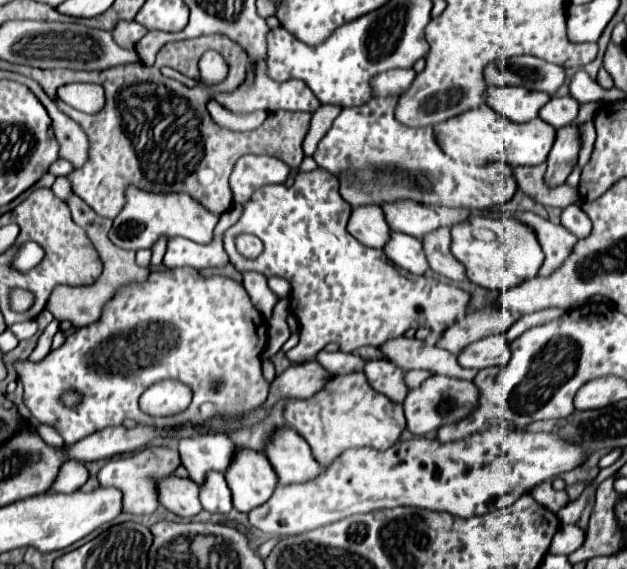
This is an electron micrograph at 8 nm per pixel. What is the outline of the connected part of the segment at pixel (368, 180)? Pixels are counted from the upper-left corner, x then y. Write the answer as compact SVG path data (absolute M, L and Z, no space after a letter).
M385 98L385 100L369 100L363 106L351 106L343 108L341 114L335 118L329 132L319 142L313 158L319 168L335 174L341 182L341 196L347 200L353 208L393 202L393 200L415 200L423 204L441 204L449 208L491 208L491 206L503 206L513 198L517 192L517 182L513 178L513 168L501 162L493 162L487 166L469 166L469 172L459 174L457 162L449 160L441 148L435 142L435 134L431 126L425 128L409 128L395 118L395 102L397 98Z

